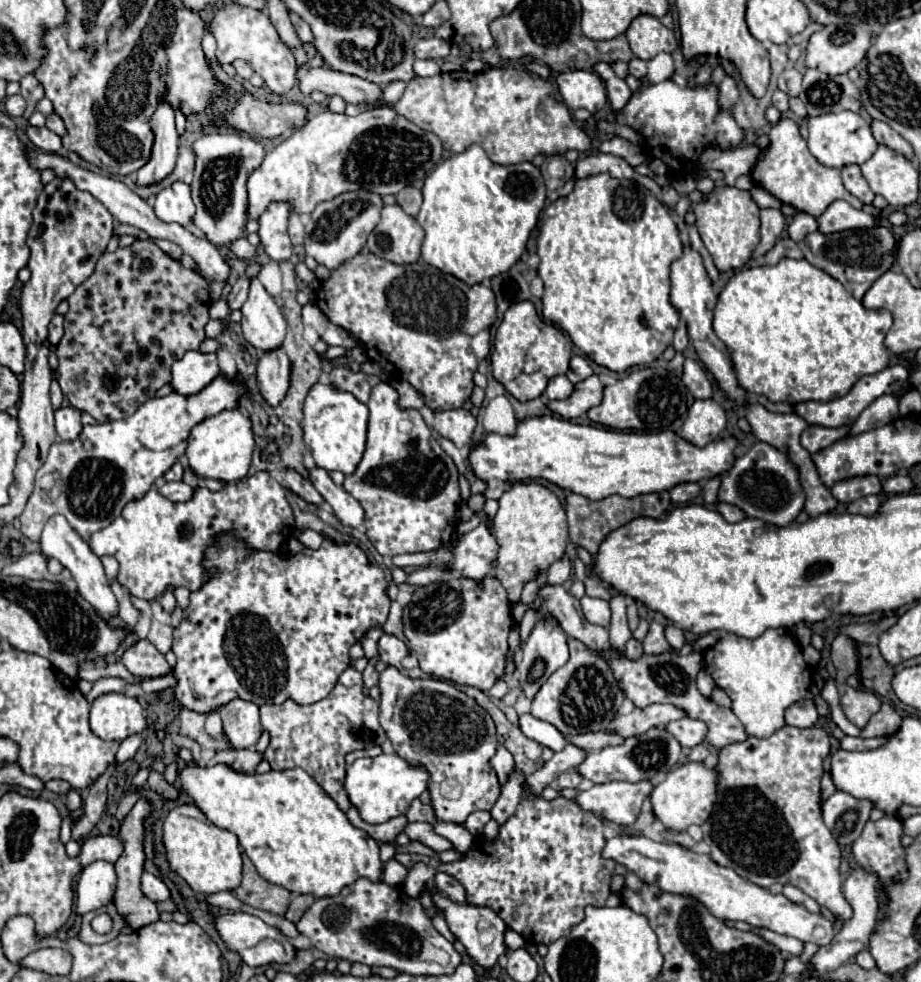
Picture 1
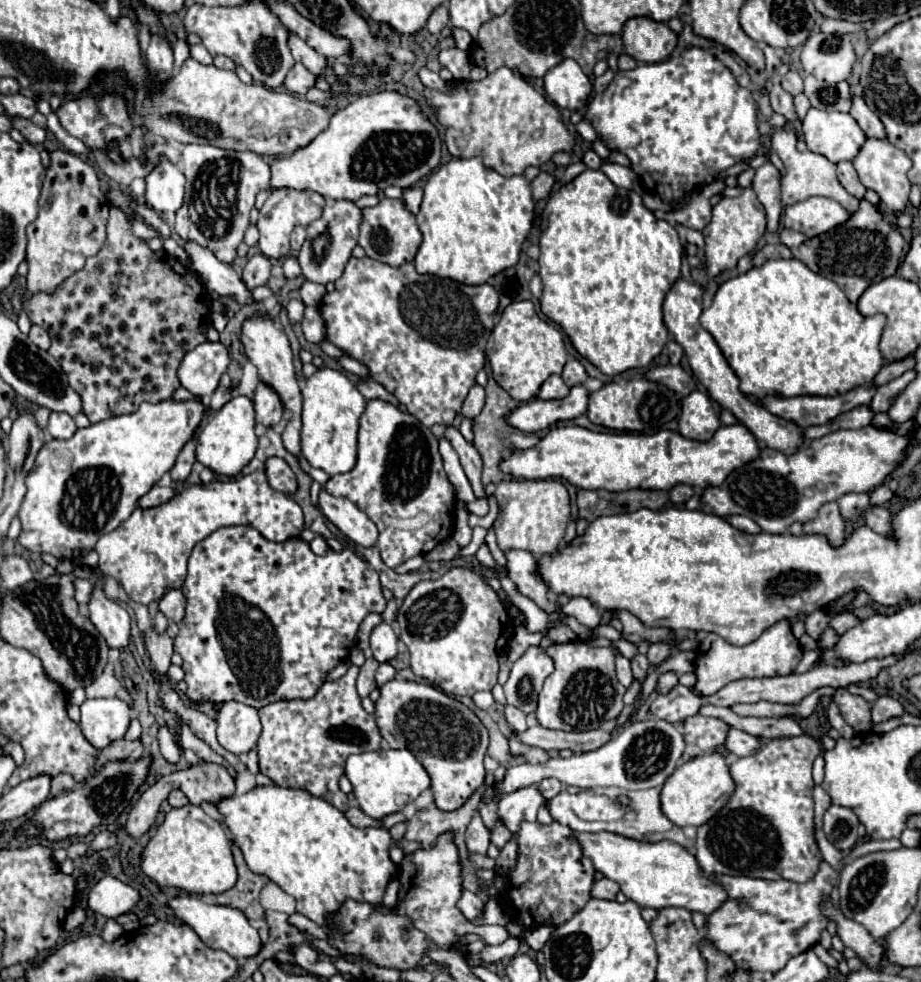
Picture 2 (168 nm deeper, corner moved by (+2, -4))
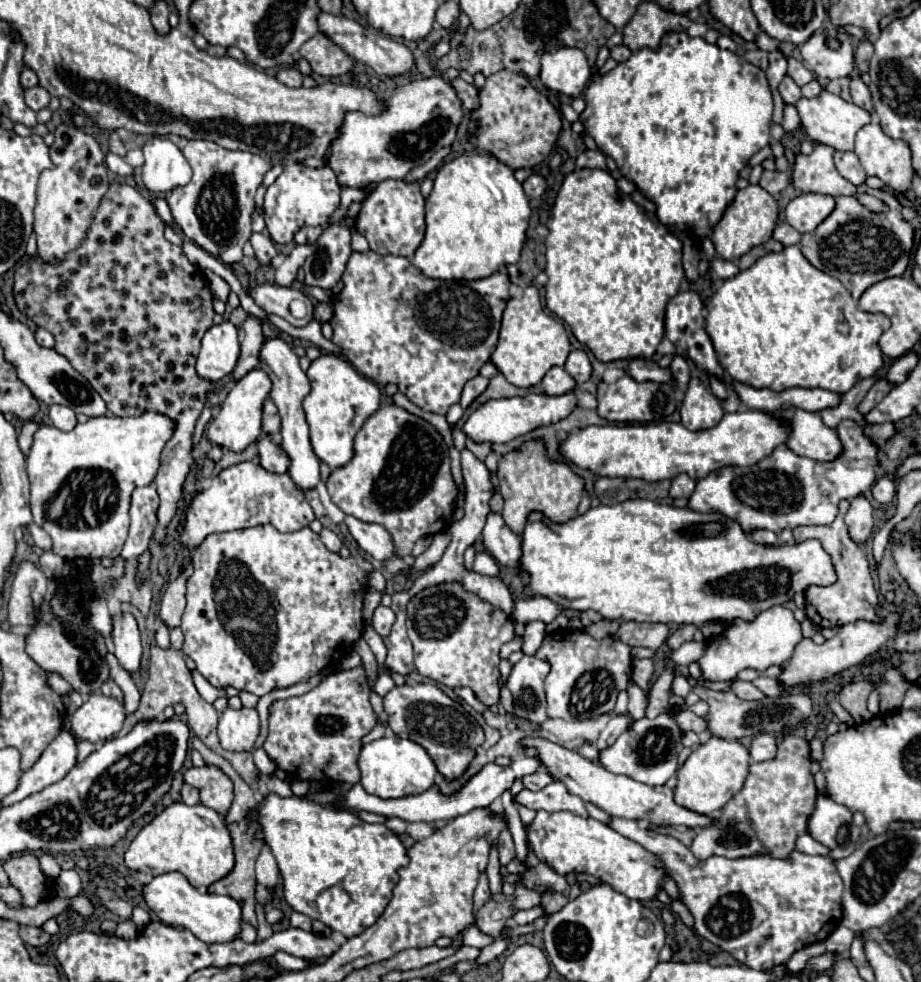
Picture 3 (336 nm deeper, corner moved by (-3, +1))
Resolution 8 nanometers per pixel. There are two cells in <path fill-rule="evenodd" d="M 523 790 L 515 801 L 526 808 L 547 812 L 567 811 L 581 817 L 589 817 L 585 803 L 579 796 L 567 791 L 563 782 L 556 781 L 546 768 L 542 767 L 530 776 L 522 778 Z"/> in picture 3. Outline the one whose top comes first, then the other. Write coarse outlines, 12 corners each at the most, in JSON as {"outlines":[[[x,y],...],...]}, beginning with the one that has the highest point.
{"outlines":[[[542,767],[522,778],[527,790],[538,790],[556,779]],[[554,781],[515,801],[526,808],[589,817],[585,803]]]}

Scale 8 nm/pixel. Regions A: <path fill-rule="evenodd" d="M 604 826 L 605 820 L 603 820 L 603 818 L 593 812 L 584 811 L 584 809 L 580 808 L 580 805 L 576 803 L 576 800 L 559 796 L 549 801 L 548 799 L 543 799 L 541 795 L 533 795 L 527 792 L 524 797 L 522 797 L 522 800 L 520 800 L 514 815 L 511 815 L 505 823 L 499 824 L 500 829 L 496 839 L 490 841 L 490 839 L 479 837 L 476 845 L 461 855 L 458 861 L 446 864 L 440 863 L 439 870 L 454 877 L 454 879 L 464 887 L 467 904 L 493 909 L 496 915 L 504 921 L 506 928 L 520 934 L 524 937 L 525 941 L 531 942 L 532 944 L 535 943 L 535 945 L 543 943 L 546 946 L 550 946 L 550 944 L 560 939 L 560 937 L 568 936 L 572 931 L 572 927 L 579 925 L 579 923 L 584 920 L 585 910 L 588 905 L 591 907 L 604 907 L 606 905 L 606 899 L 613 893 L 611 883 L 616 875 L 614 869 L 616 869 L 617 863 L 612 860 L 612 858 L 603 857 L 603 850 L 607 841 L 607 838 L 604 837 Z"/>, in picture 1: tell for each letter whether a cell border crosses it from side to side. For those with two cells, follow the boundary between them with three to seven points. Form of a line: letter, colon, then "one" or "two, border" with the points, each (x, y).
A: one

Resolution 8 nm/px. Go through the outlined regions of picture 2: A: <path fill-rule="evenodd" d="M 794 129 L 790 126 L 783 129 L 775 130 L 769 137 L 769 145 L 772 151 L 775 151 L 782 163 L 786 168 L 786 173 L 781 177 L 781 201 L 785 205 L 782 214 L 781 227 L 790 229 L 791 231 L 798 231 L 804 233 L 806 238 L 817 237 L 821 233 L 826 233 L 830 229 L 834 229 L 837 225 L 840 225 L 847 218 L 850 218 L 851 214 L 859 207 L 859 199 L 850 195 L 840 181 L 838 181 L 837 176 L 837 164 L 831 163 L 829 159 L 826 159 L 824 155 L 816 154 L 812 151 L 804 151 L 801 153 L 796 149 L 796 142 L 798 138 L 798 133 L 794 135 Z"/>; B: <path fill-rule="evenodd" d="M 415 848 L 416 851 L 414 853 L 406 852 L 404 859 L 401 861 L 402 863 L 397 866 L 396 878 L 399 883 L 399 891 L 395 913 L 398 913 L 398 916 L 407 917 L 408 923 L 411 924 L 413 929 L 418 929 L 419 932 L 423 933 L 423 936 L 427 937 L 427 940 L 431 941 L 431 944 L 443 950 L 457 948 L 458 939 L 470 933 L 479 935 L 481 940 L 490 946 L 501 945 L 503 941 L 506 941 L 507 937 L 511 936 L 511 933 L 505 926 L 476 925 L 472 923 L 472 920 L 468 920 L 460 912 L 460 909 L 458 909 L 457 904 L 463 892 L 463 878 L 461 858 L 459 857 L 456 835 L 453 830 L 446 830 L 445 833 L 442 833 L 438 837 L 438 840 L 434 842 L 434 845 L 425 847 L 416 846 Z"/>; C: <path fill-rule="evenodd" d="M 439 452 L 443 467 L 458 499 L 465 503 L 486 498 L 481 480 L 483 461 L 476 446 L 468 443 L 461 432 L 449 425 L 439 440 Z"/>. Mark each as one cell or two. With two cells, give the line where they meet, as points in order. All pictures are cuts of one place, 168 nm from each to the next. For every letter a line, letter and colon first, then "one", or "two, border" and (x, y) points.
A: two, border (785, 206), (804, 200), (808, 196), (819, 195), (832, 198), (851, 213)
B: one
C: two, border (445, 436), (458, 457), (476, 499)

